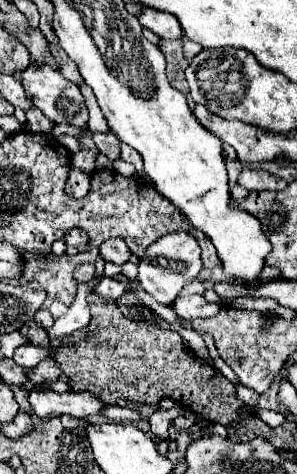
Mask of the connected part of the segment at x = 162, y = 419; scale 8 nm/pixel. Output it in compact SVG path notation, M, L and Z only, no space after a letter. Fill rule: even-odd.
M175 406L173 410L157 410L157 412L153 412L151 414L151 418L149 418L149 426L151 426L151 434L155 434L157 438L161 438L161 440L167 440L169 438L169 434L167 434L167 428L169 428L169 420L173 420L173 418L177 418L177 416L181 416L183 414L183 410L181 410L181 406Z

